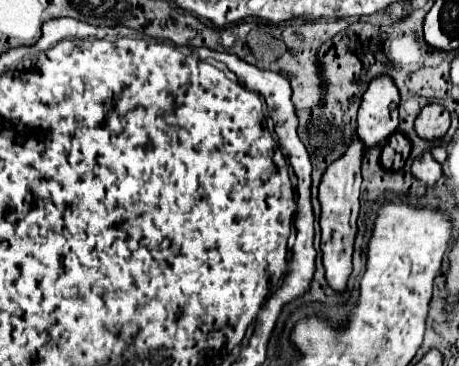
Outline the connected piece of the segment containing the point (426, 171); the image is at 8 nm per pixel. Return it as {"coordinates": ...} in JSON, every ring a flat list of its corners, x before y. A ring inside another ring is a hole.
{"coordinates":[[425,151,421,157,417,157,411,165,411,173,413,177,419,181,419,183,425,183,425,187,433,187,441,177,443,177,443,171,441,171,441,165,437,161,433,161,431,153]]}

